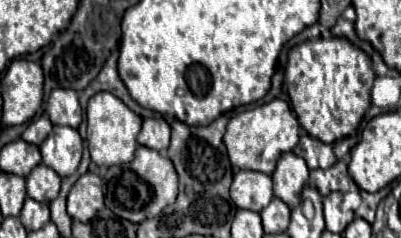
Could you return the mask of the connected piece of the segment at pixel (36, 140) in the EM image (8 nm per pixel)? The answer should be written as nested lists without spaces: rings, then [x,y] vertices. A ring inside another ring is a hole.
[[[41,114],[41,116],[33,118],[33,120],[27,124],[27,128],[25,128],[25,132],[21,134],[21,138],[23,138],[25,142],[31,142],[31,144],[37,144],[37,146],[39,146],[39,144],[45,140],[45,136],[51,132],[51,128],[53,128],[53,124],[51,124],[49,116],[47,116],[47,114]]]

